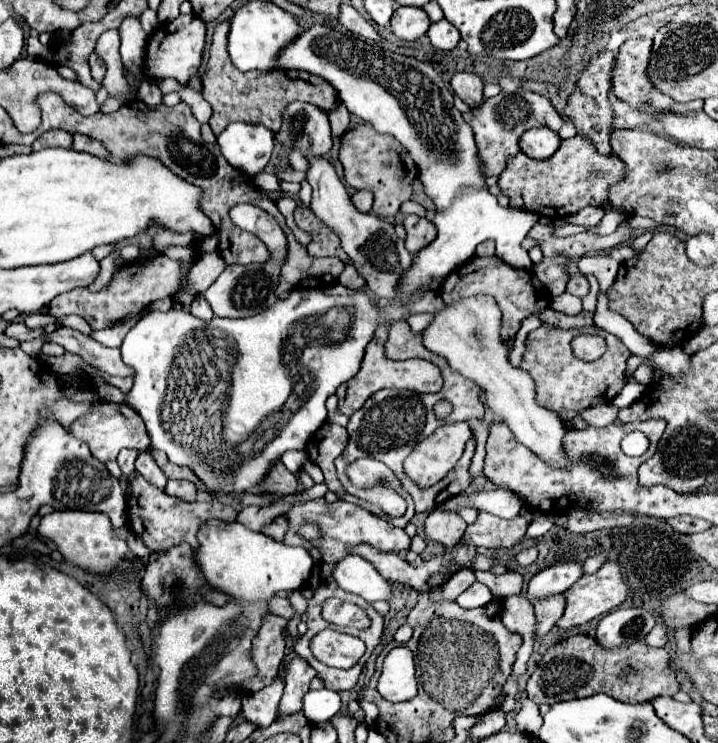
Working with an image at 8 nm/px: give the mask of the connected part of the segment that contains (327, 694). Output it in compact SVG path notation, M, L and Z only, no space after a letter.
M310 689L304 695L304 715L312 723L330 721L340 711L340 707L342 707L342 701L340 701L340 695L336 691Z

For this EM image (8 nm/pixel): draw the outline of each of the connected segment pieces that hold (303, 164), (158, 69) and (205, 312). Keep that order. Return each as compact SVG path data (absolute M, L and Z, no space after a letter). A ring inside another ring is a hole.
M292 149L292 151L290 151L288 163L290 163L294 169L298 169L298 171L306 171L306 169L308 169L308 161L304 159L302 153L298 153L298 149Z
M180 15L172 23L160 25L154 31L154 49L146 51L146 61L144 61L146 77L154 79L154 81L172 77L178 83L186 85L190 81L190 77L194 77L200 69L204 41L206 41L206 25L196 15ZM150 55L154 55L154 61L150 59Z
M198 295L198 297L194 299L194 303L192 303L192 307L190 307L190 313L192 313L194 317L198 317L198 319L206 319L206 321L214 317L210 305L206 303L206 299L204 299L202 295Z

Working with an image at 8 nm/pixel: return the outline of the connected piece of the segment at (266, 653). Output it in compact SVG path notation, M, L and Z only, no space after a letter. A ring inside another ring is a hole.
M266 615L260 627L260 633L254 639L252 657L258 665L258 675L242 685L244 691L254 693L264 689L278 675L280 663L284 659L286 619L278 615Z

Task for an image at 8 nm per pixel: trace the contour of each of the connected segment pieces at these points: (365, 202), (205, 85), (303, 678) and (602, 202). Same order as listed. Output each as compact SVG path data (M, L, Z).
M356 191L350 199L352 199L352 205L360 211L360 213L368 213L370 207L372 207L372 193L370 191Z
M222 23L216 27L210 47L210 59L208 69L202 77L202 95L212 105L212 119L210 127L214 135L220 135L230 123L244 121L244 123L262 123L270 131L278 131L282 125L282 117L286 111L286 105L292 101L312 103L324 111L330 111L338 105L336 89L330 87L322 77L314 77L310 73L302 71L286 71L286 69L274 69L274 71L238 71L226 51L226 37L228 37L228 23Z
M294 657L284 675L284 695L280 701L280 711L278 717L282 715L292 715L302 709L302 695L310 689L310 681L316 677L314 669L302 661L302 657Z
M576 135L562 141L560 149L544 161L530 159L518 151L500 173L498 187L510 199L510 207L514 209L526 209L550 219L564 219L588 205L608 207L610 185L622 181L622 177L626 177L626 165L618 155L602 155L588 137Z

